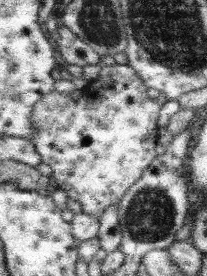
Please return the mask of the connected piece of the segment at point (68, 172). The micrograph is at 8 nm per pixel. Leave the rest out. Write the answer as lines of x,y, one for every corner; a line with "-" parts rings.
128,63
103,66
98,78
81,91
76,101
71,95
53,91
45,95
32,111
32,121
38,131
32,140
41,154
42,162
50,166
51,178
58,187
68,192
69,197
80,203
81,211
99,220
104,211
114,203
120,203
130,187
142,179
146,169
158,157
155,147
163,105
149,97
147,85
141,78
138,71

